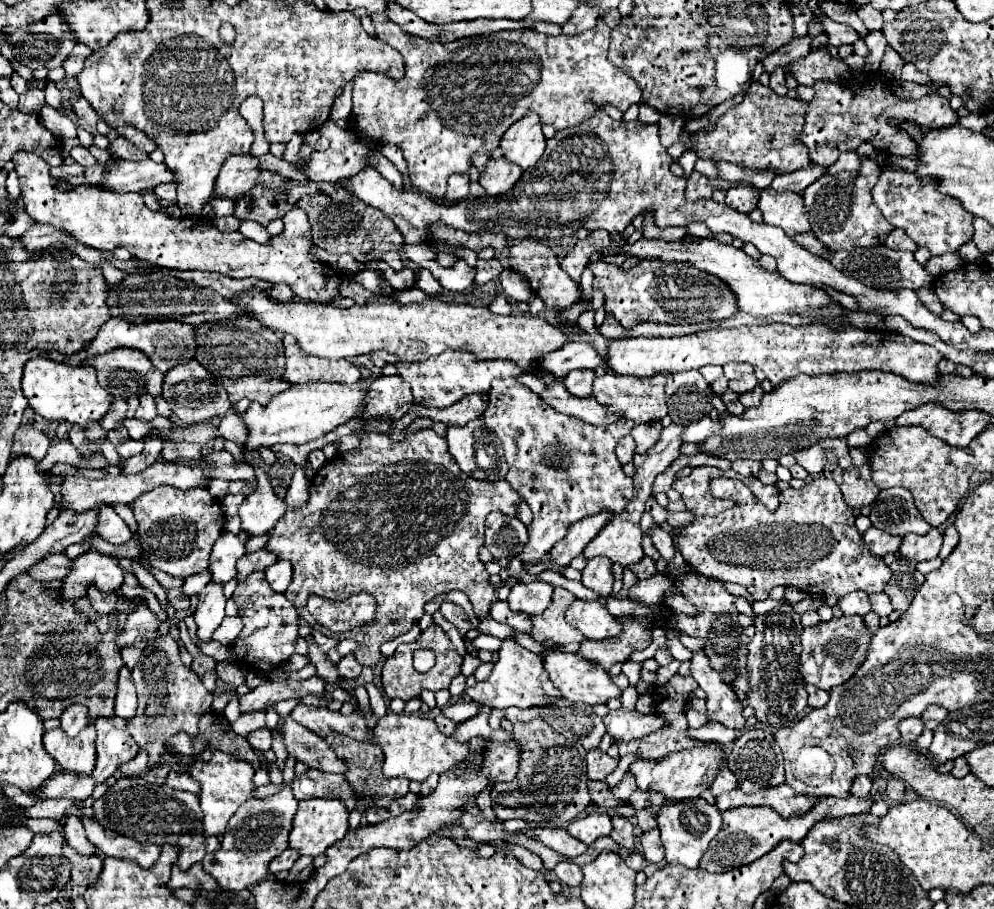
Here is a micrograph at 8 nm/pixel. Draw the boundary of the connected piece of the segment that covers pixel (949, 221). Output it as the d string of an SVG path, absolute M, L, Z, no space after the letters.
M889 166L883 168L879 182L873 188L873 202L883 212L883 216L895 228L903 228L911 240L919 246L925 246L931 254L945 254L957 252L965 242L973 236L973 216L963 210L957 200L943 196L935 188L935 180L919 180L915 174L903 170L891 170Z

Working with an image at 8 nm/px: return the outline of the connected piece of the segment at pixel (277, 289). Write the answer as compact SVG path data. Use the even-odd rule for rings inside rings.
M275 284L275 286L269 290L269 296L277 298L277 300L291 300L295 294L293 294L293 290L291 290L287 284Z

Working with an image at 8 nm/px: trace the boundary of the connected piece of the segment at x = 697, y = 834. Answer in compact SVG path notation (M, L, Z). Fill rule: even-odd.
M703 798L695 800L681 800L681 802L671 802L663 804L659 812L655 814L657 828L661 832L661 842L665 848L665 860L667 862L677 862L687 868L697 868L701 856L705 854L711 838L719 832L721 828L721 812L705 802Z

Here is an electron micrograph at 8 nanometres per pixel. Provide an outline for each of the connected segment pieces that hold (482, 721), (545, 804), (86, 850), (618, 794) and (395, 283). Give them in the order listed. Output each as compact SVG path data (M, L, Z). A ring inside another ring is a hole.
M480 712L475 718L471 718L463 724L457 724L455 738L459 742L467 742L469 738L473 738L475 735L482 735L485 740L492 739L499 742L508 742L513 738L513 732L510 733L502 728L493 730L489 726L488 714L485 712Z
M543 720L517 722L513 726L515 740L523 744L523 760L519 766L519 776L507 784L495 784L491 790L493 812L501 820L521 818L541 828L567 828L589 804L591 796L587 790L587 770L585 770L585 748L579 742L571 742L559 732L555 732Z
M69 816L65 826L65 836L67 836L67 844L71 848L75 848L77 852L81 852L81 856L91 856L91 854L97 854L97 850L89 844L89 840L85 838L85 830L83 830L83 824L79 824L77 816Z
M627 770L625 772L625 778L613 788L613 794L615 798L621 798L621 800L629 800L629 796L637 790L637 782L635 782L635 776Z
M369 262L367 266L365 266L365 270L375 270L375 272L383 272L383 276L387 278L387 282L395 288L395 290L407 290L407 288L413 288L413 284L415 284L415 274L413 274L413 270L409 270L409 268L403 268L403 270L393 270L393 268L389 268L385 262Z

